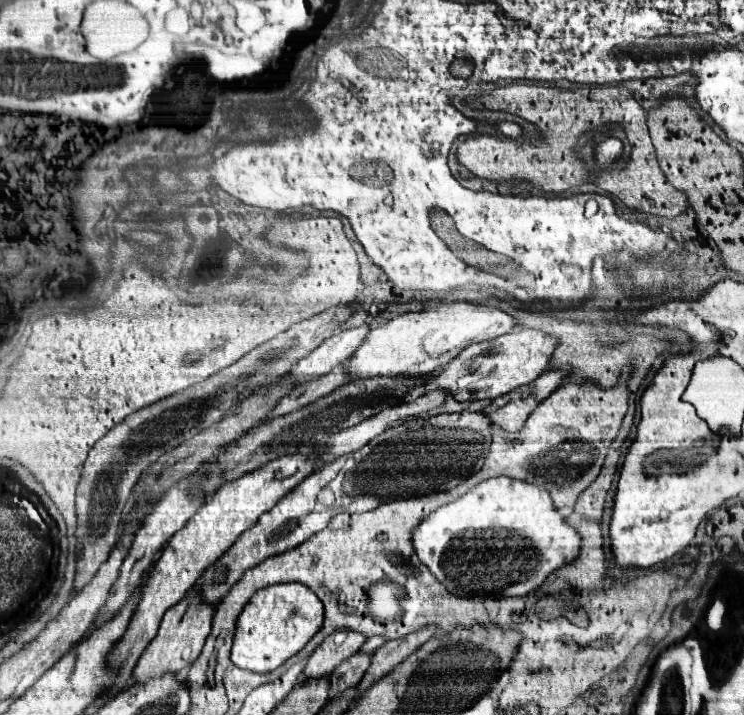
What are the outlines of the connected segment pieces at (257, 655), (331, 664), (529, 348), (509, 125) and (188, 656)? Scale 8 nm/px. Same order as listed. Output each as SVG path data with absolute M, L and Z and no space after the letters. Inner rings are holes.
M299 583L271 585L257 591L237 619L237 631L231 649L231 661L241 669L269 673L297 655L311 637L323 627L325 609L319 597Z
M353 631L345 633L343 643L341 641L337 643L337 635L327 637L315 649L315 653L307 659L307 665L305 665L305 671L303 671L305 673L305 681L307 679L319 679L325 673L331 675L333 669L337 665L341 665L343 661L347 661L347 657L353 657L363 643L365 643L365 637L361 637L361 635L353 633Z
M513 329L501 337L501 347L497 351L485 345L475 345L459 353L451 363L447 363L439 373L425 379L425 387L435 387L449 393L453 399L465 401L485 401L501 397L521 385L535 381L543 371L549 369L549 357L557 341L533 329Z
M499 121L497 125L497 131L509 139L521 139L523 137L523 127L513 123L513 121Z
M191 591L175 607L167 609L157 635L151 639L151 643L137 661L135 681L147 681L149 677L159 677L167 671L181 671L189 663L193 663L211 633L211 617L215 617L215 609L217 605L199 605L199 601L195 601L195 593Z

